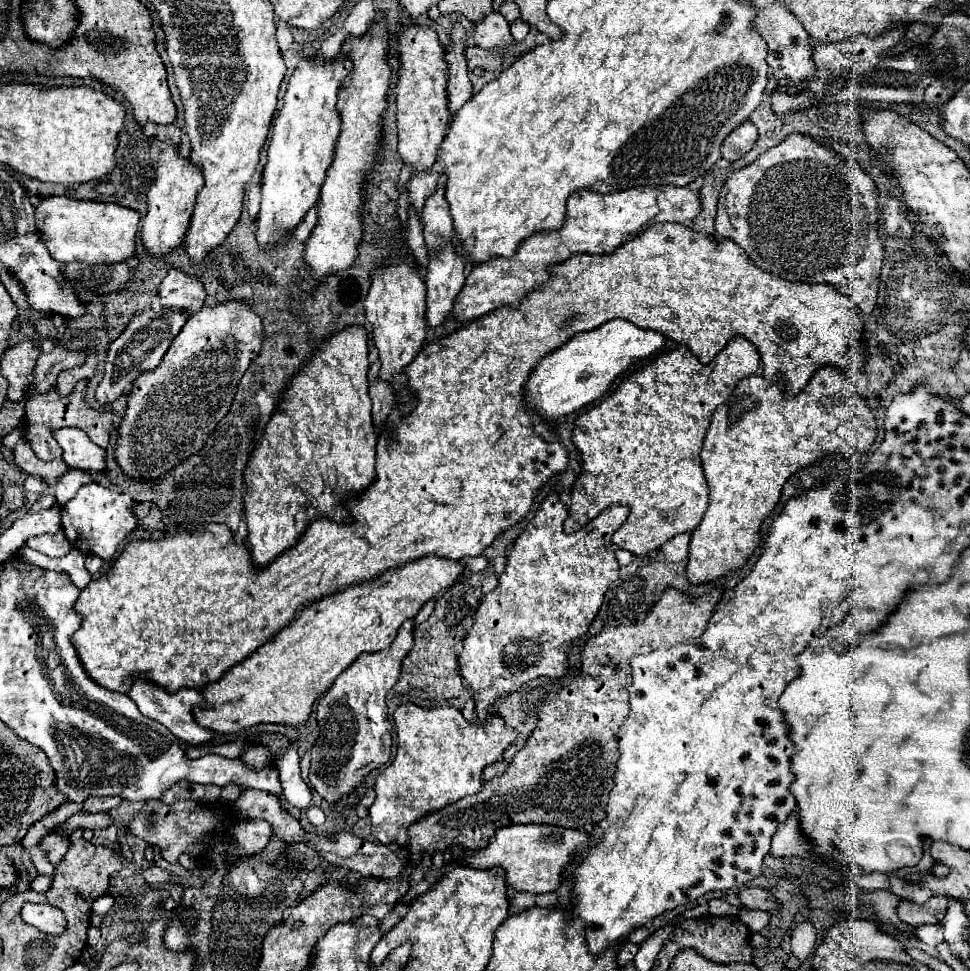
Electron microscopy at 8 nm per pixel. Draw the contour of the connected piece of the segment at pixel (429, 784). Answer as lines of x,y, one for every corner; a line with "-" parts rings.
404,703
394,713
396,731
398,731
398,747
394,761
376,777
376,801
370,807
372,833
380,843
398,843
406,845
406,827
424,817
430,811
442,809
466,795
480,791
482,787
482,769
496,759
502,757
504,749
518,737
518,731
508,727
504,719
496,713
484,727
474,725
464,719
464,715
456,707
418,707
414,703

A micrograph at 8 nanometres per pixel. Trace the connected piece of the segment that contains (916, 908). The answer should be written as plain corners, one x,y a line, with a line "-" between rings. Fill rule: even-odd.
934,895
920,905
906,899
902,899
898,905
898,917
908,925
936,925
944,919
944,913
946,913
946,899
940,895

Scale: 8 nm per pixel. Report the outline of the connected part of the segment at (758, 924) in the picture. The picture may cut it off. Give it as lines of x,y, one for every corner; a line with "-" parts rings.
742,908
738,917
740,917
740,921
742,921
746,927
750,927
752,933
760,933
760,931
768,925
768,921
770,921
770,915
768,915
768,913
747,908

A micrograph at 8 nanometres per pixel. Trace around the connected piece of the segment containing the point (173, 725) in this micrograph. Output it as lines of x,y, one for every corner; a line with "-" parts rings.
136,679
136,681
132,683
130,691
128,691
128,697
138,705
140,713
142,713
144,717
162,723
172,735
176,735
178,739
182,739
182,741
186,741
186,743
190,745
195,746
201,744
202,741
208,741
208,739
212,737
212,731
208,731
208,729
196,725
196,723
194,723
194,717
192,717
192,709
194,709
194,707
200,707
202,701
204,701
198,689
182,687
182,689
174,691
174,693
170,693
168,689
158,687
158,685
152,683
152,681
148,683
146,679

